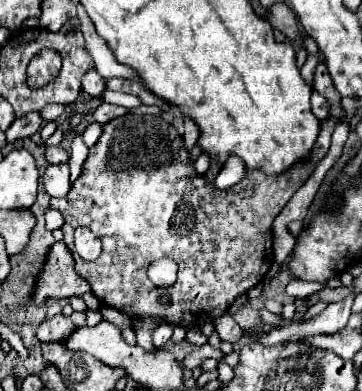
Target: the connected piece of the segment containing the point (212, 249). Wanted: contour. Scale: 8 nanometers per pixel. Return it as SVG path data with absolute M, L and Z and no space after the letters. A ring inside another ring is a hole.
M324 62L316 66L314 88L320 88L320 94L330 104L330 116L320 120L320 134L312 152L296 162L292 168L278 176L264 176L260 168L250 170L238 184L228 190L218 190L212 180L204 174L192 174L176 178L176 170L192 170L194 162L190 160L190 152L184 148L182 136L164 122L160 116L134 116L126 114L116 118L104 126L100 140L90 148L88 160L84 162L80 178L74 182L66 198L52 198L50 208L56 208L64 216L64 242L70 250L74 250L74 230L78 226L90 228L102 240L102 256L96 262L76 260L76 274L82 276L90 286L94 296L132 318L152 316L158 324L172 324L180 328L204 326L206 322L214 322L234 304L236 298L246 294L250 288L262 282L274 264L272 254L272 222L280 214L280 210L288 204L292 194L310 178L320 158L326 156L330 148L330 136L340 118L346 118L346 112L340 106L340 94L336 92L328 68ZM170 258L178 264L178 280L172 286L154 286L146 274L148 266L154 260ZM170 292L170 306L160 304L160 296Z

